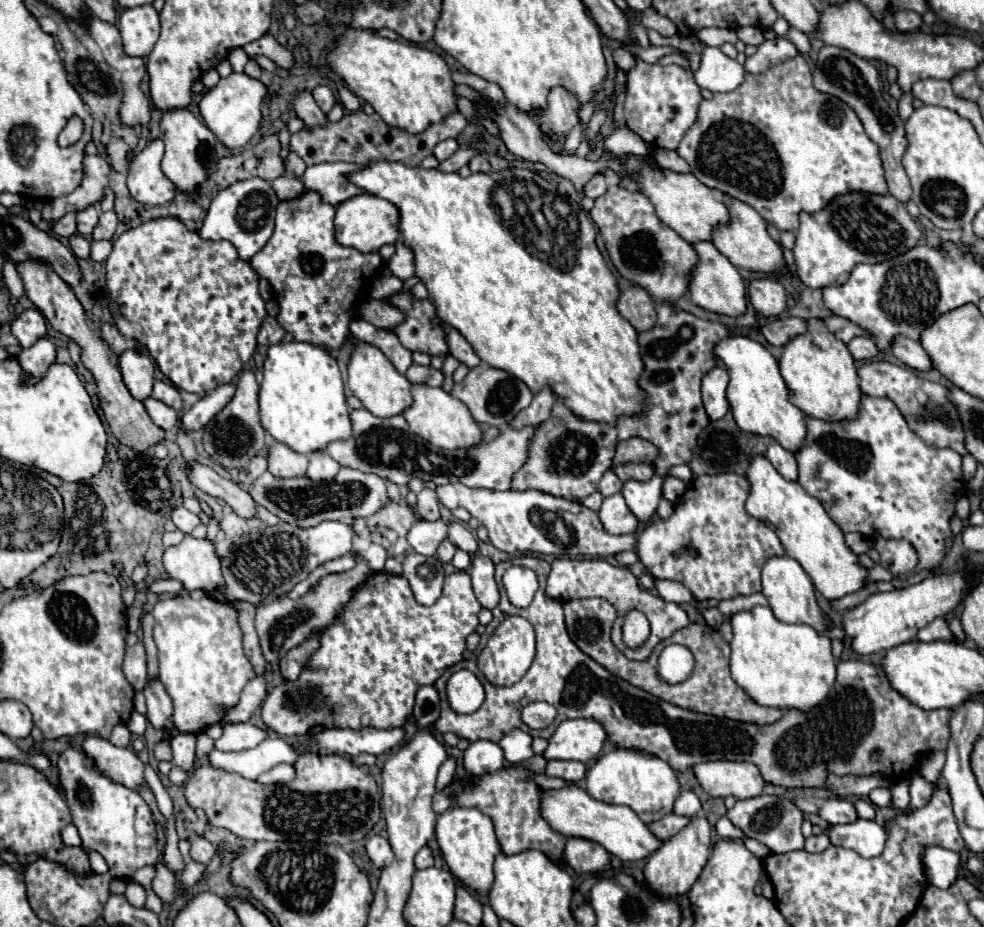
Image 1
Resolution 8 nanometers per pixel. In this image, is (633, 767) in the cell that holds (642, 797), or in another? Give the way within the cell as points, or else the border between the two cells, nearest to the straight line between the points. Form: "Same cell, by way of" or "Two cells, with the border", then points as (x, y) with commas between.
Same cell, by way of (640, 797), (629, 775)

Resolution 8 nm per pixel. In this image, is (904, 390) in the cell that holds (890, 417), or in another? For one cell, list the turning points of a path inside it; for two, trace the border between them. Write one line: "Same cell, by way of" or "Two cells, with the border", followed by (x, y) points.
Two cells, with the border (862, 394), (885, 397), (892, 400), (905, 417), (911, 430), (916, 432), (927, 444), (936, 447)

